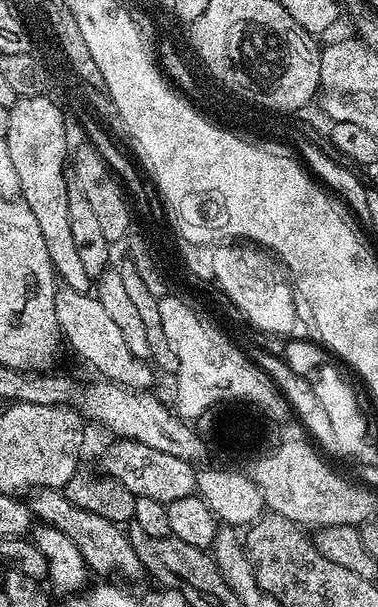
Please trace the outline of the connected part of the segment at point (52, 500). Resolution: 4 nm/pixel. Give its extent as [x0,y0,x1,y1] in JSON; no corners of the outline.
[28,489,147,577]

